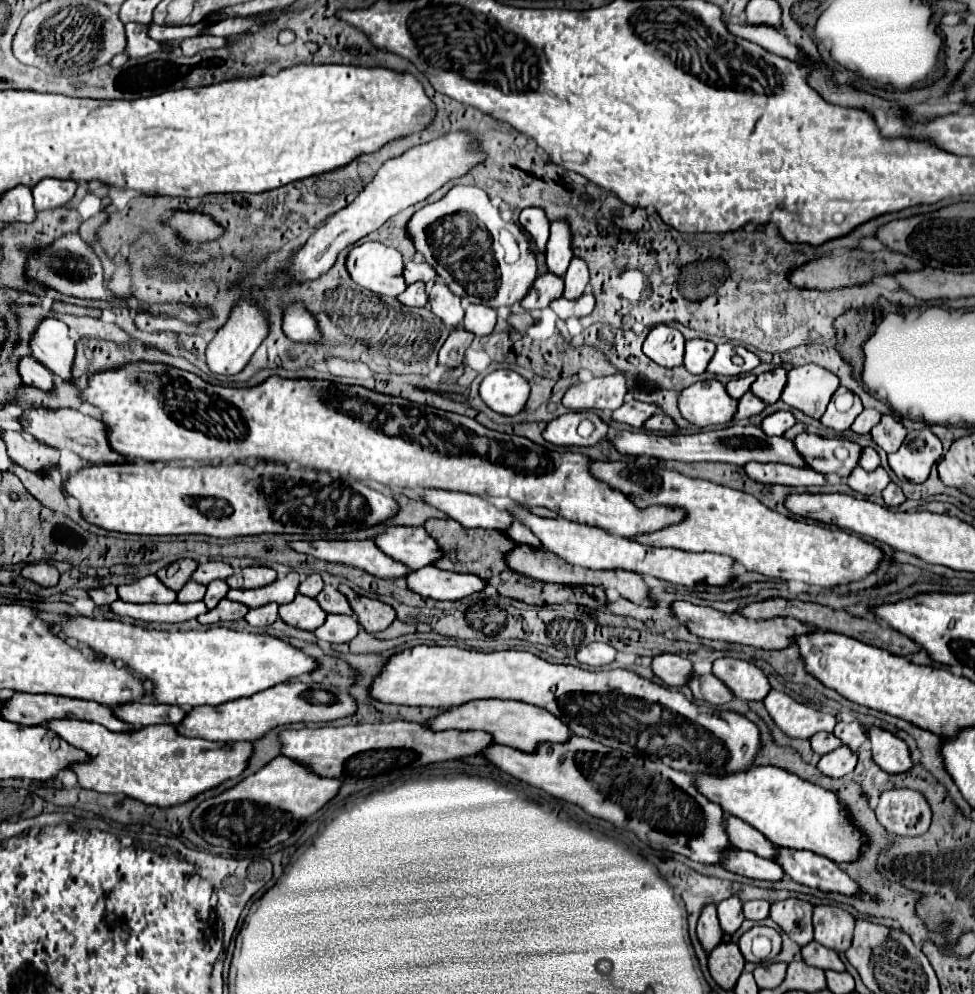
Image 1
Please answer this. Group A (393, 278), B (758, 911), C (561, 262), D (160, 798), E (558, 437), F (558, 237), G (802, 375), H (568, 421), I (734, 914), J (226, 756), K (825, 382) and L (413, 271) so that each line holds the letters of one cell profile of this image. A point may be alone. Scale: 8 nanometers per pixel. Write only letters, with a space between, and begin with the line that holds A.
A
B
C F
D J
E H
G K
I
L

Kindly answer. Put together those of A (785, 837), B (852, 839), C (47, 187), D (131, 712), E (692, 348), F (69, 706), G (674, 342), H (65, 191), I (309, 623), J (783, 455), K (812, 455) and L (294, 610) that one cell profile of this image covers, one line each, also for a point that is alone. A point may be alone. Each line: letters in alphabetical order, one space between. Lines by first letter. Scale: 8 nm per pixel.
A B
C H
D
E
F
G
I L
J
K

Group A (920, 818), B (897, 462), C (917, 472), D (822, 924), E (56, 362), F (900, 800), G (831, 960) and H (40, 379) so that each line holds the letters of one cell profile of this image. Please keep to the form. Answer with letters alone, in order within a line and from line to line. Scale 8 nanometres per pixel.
A F
B C
D
E
G
H

